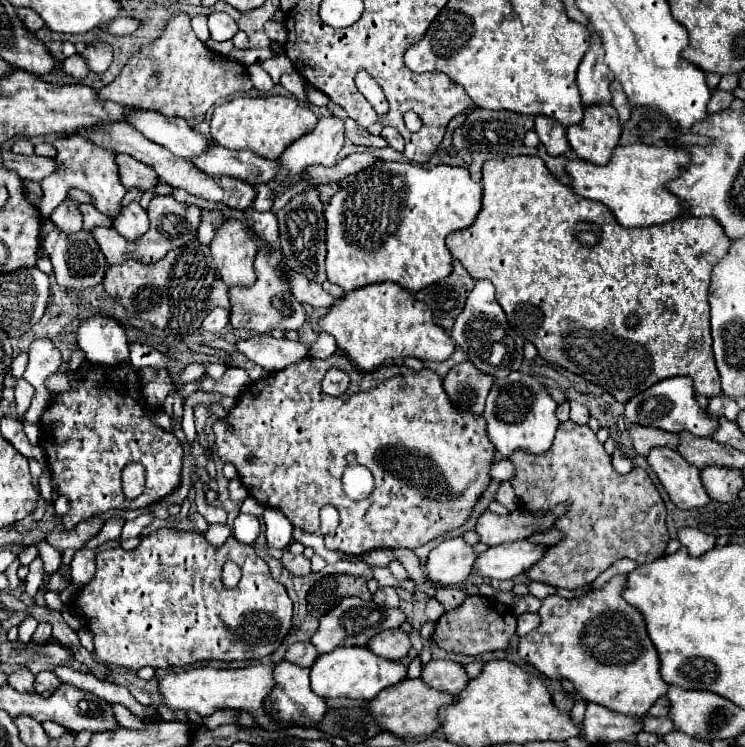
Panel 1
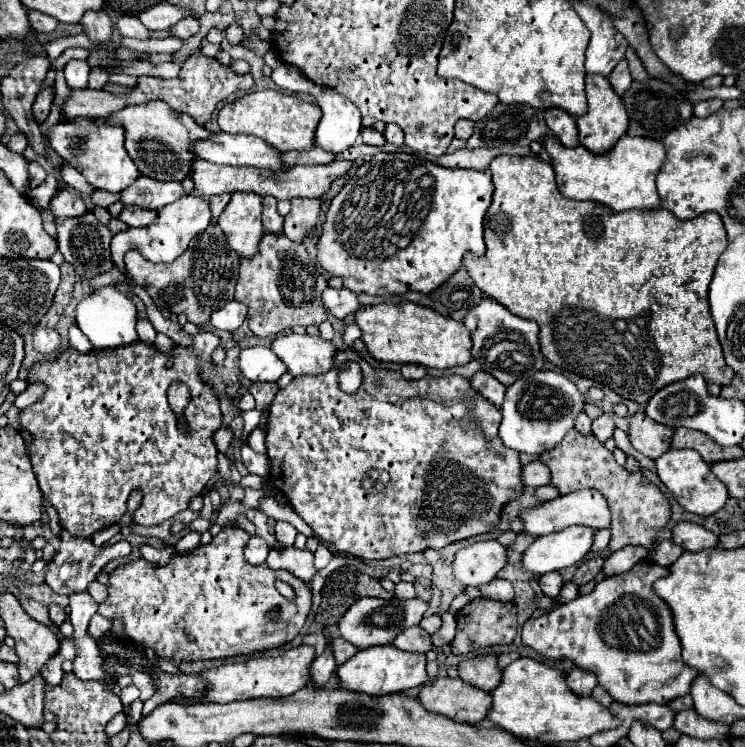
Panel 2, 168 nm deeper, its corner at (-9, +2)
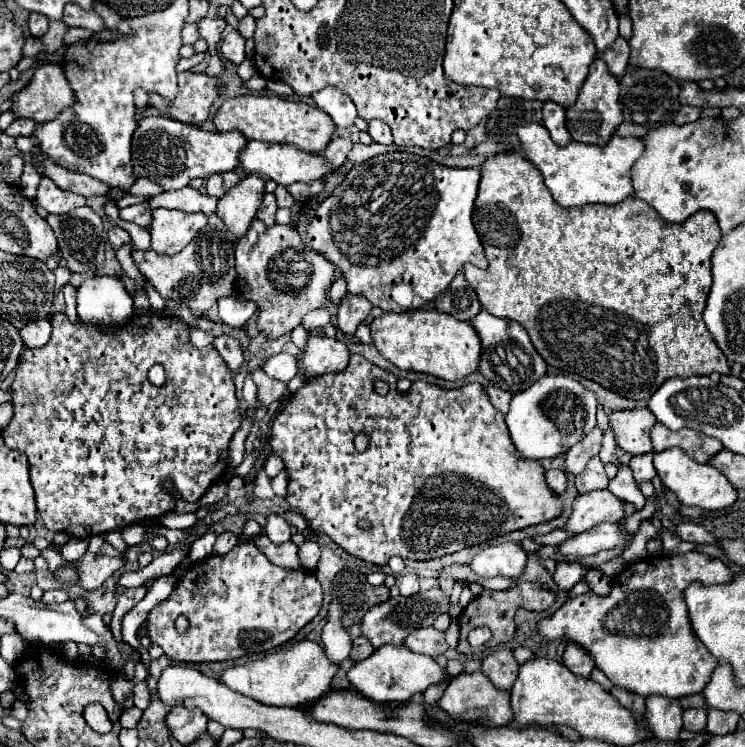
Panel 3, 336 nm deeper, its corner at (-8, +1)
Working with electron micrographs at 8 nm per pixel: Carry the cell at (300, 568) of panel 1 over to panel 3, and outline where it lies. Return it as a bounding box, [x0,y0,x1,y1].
[254,535,302,571]

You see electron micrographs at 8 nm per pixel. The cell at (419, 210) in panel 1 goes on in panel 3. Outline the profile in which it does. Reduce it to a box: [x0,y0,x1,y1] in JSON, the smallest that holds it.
[306,153,488,311]

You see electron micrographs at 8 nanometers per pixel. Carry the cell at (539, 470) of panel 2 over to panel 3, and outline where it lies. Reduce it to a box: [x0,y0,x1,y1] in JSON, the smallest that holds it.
[544,469,566,493]

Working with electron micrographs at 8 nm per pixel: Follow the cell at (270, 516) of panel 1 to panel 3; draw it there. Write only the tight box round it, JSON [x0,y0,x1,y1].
[264,515,290,545]

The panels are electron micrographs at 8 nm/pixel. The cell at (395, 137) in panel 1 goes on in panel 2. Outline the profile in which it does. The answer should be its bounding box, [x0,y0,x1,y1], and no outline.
[383,124,405,146]

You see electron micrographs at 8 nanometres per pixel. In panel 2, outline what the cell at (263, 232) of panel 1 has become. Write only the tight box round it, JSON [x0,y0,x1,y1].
[263,196,283,232]

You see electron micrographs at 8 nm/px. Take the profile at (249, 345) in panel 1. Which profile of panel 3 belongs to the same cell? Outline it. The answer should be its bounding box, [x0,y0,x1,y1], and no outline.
[298,335,350,377]

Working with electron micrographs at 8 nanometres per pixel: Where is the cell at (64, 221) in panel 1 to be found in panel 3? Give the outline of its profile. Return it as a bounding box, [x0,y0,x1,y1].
[36,177,86,215]

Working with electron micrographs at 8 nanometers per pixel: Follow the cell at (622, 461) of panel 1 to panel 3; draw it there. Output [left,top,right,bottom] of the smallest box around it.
[630,455,656,483]

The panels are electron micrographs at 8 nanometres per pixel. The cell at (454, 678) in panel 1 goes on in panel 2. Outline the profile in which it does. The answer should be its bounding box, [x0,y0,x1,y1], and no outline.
[459,654,503,692]

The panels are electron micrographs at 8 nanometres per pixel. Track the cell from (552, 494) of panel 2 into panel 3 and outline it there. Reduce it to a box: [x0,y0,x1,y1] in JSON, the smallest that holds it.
[566,427,602,477]

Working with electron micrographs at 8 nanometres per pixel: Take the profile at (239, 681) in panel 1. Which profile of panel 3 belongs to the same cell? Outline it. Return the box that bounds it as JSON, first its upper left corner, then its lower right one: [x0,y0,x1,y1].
[220,639,338,707]

